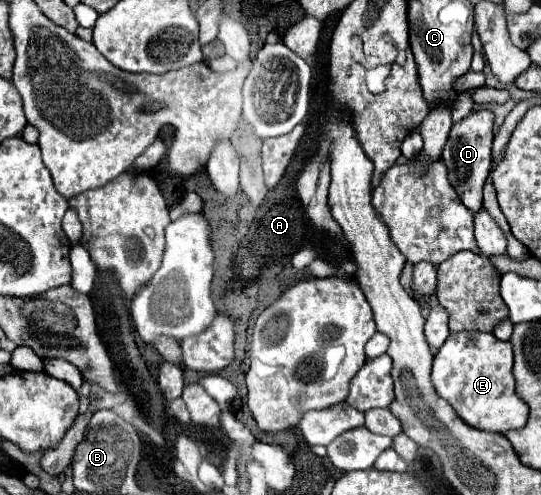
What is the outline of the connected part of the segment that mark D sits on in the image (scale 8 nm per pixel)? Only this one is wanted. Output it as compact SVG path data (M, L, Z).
M477 111L455 123L443 151L447 177L459 195L459 201L475 215L483 207L483 185L491 169L491 143L493 143L493 113Z

